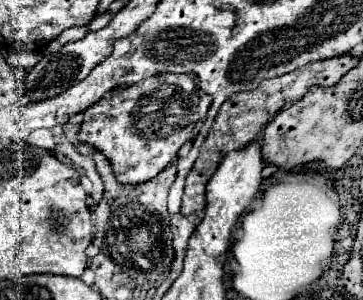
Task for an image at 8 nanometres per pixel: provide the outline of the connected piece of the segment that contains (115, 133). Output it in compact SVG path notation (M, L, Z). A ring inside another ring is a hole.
M156 75L142 83L118 89L84 113L78 141L100 149L112 165L116 179L124 185L138 185L154 179L186 141L194 141L198 123L196 75Z

